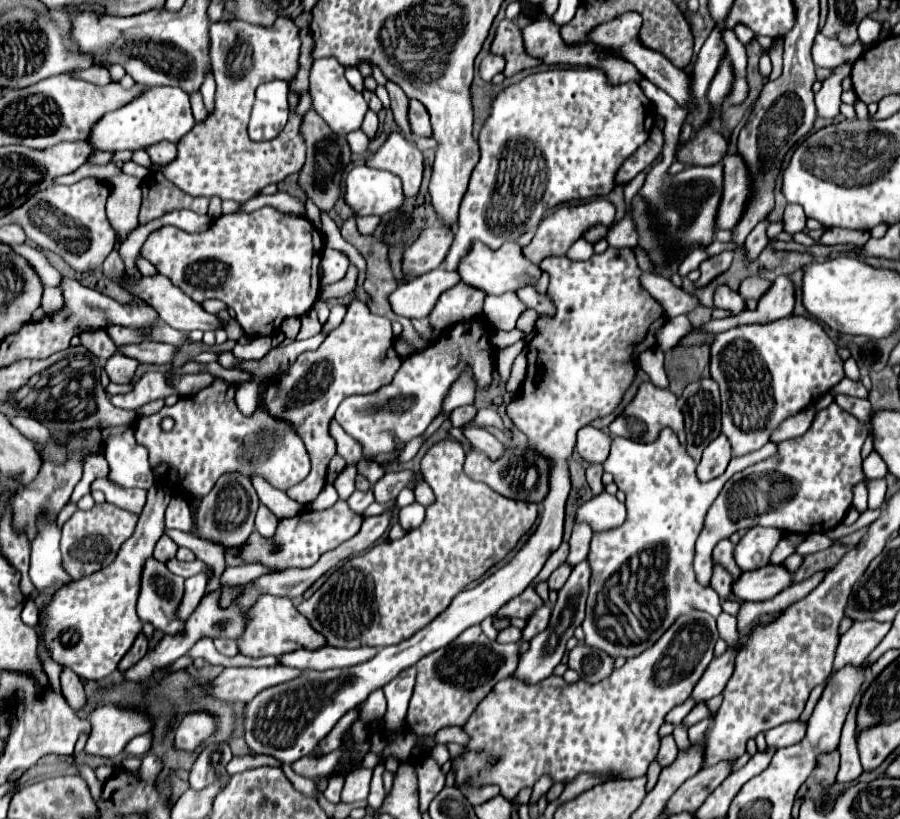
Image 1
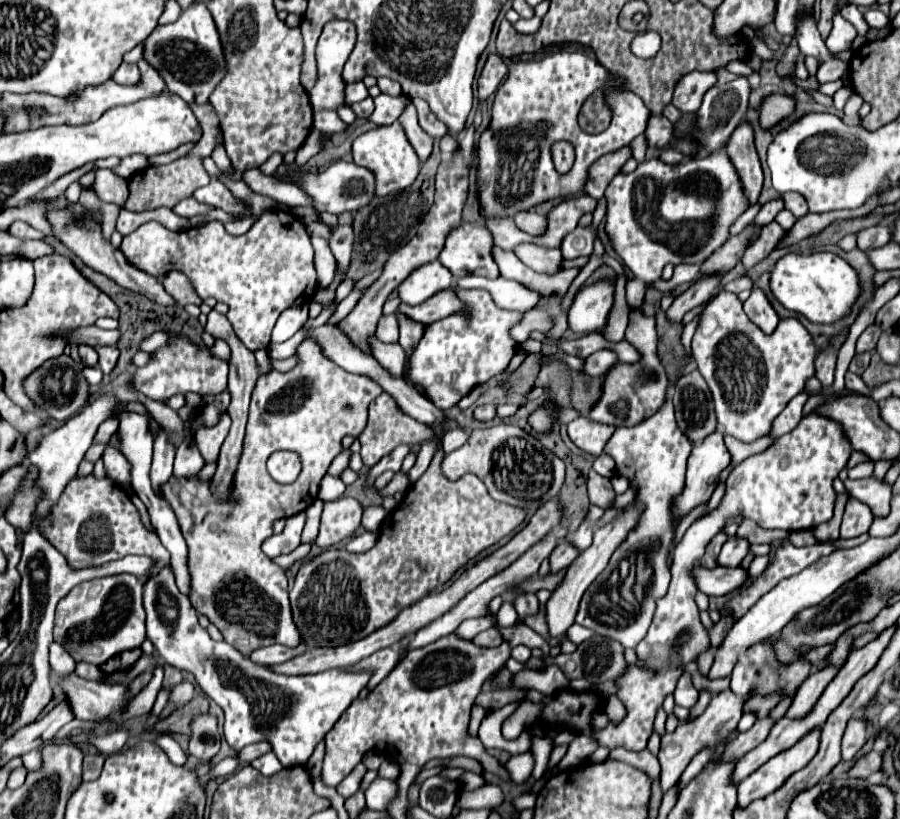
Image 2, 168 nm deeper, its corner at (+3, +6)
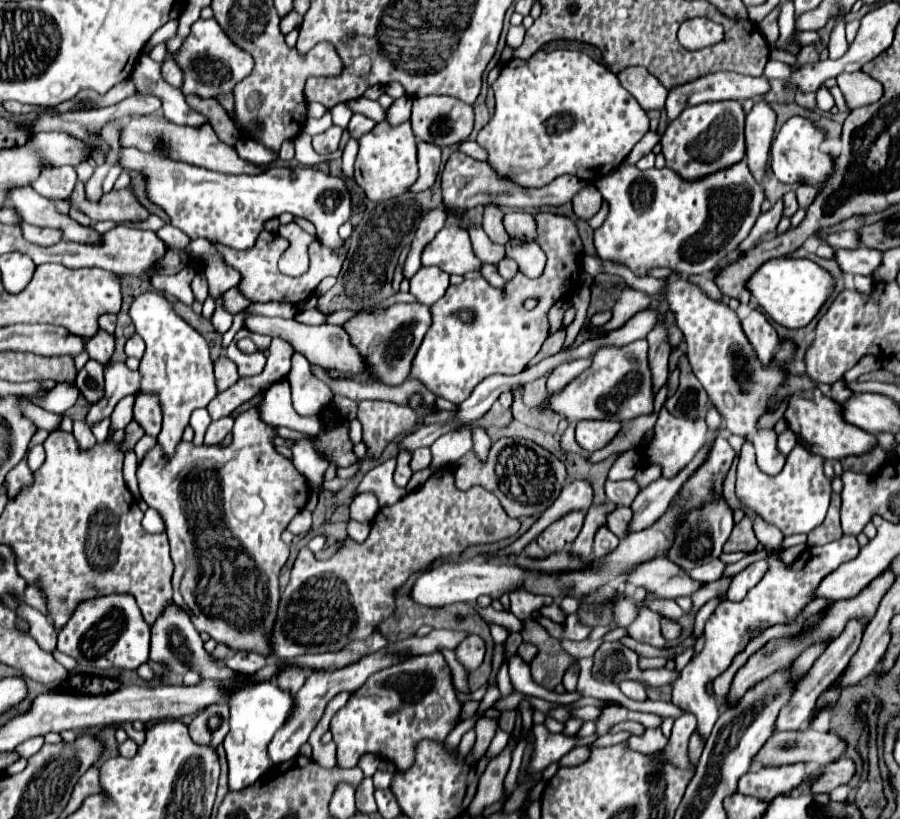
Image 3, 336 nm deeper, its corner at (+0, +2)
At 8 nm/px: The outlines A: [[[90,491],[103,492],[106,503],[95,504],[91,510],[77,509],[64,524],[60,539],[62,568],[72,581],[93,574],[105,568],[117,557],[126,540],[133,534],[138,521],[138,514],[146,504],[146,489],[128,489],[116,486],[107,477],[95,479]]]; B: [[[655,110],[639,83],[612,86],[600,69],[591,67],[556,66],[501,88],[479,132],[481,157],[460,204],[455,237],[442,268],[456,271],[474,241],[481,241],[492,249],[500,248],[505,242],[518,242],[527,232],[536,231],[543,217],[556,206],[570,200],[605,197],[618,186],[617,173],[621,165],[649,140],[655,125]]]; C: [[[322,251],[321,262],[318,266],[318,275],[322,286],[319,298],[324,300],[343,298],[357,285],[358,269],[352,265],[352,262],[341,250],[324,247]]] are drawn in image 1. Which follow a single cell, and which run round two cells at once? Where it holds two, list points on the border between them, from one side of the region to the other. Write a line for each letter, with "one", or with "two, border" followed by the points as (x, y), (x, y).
A: two, border (106, 503), (112, 503), (137, 515)
B: one
C: two, border (351, 264), (340, 279), (327, 283), (322, 287)

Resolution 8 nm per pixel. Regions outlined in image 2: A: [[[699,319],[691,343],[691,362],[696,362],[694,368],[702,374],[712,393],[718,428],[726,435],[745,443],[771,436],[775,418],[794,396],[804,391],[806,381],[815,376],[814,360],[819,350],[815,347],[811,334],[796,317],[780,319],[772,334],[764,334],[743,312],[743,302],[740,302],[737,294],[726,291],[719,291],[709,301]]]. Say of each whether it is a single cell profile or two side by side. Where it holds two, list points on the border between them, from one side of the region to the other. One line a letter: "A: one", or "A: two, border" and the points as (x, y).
A: one

